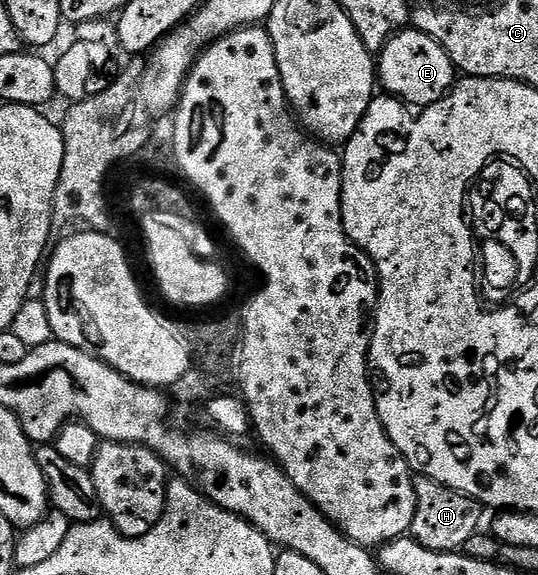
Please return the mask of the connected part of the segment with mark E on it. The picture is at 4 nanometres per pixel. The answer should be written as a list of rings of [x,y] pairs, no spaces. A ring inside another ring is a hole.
[[[412,26],[397,32],[385,43],[376,61],[379,84],[388,95],[409,106],[424,106],[442,100],[453,91],[455,69],[447,50]]]

